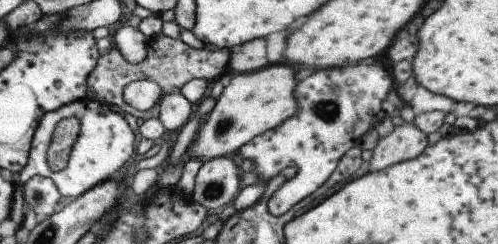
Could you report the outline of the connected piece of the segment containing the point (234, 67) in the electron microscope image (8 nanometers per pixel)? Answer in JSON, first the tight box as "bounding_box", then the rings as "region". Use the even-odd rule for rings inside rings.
{"bounding_box":[228,38,268,74],"region":[[[253,38],[240,45],[235,53],[230,52],[228,74],[244,74],[260,70],[268,62],[265,58],[265,39]]]}

